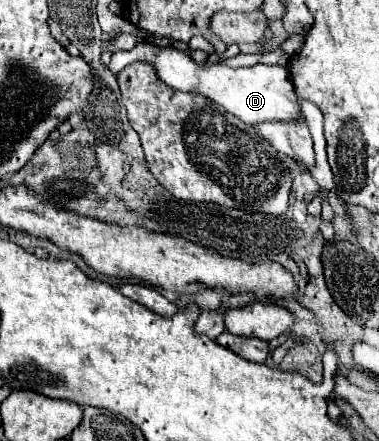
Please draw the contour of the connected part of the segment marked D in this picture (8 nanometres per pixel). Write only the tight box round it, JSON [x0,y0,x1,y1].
[110,42,300,124]

